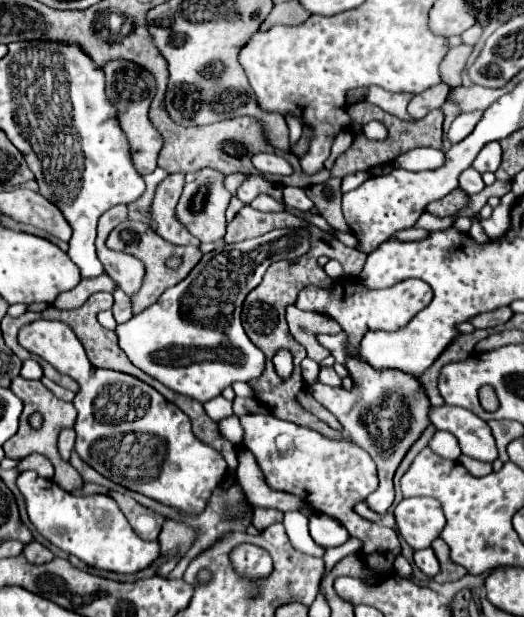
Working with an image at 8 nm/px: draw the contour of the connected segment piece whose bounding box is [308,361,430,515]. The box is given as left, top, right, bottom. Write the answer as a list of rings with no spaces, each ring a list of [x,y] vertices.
[[[362,361],[346,363],[350,377],[354,381],[354,389],[346,391],[342,387],[332,389],[330,385],[314,383],[308,387],[312,397],[324,405],[336,419],[342,423],[346,437],[350,437],[358,447],[362,447],[376,463],[378,467],[378,479],[380,487],[366,497],[366,505],[384,515],[386,509],[394,501],[394,487],[392,487],[392,477],[396,467],[400,465],[402,457],[410,449],[410,445],[420,437],[424,427],[430,423],[428,421],[428,409],[430,401],[422,393],[422,387],[418,385],[414,375],[408,373],[374,373],[370,365]]]

